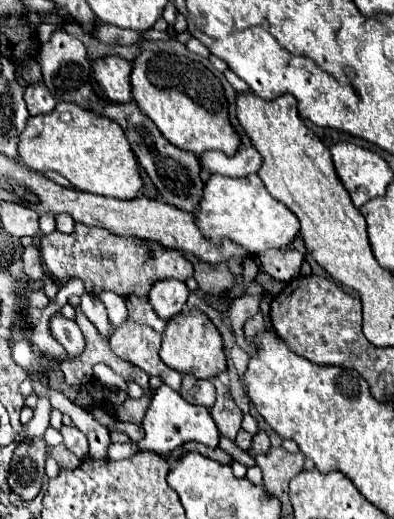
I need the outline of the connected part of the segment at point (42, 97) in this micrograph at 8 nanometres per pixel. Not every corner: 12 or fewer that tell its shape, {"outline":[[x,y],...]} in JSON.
{"outline":[[45,84],[25,90],[31,116],[51,112],[57,100]]}

